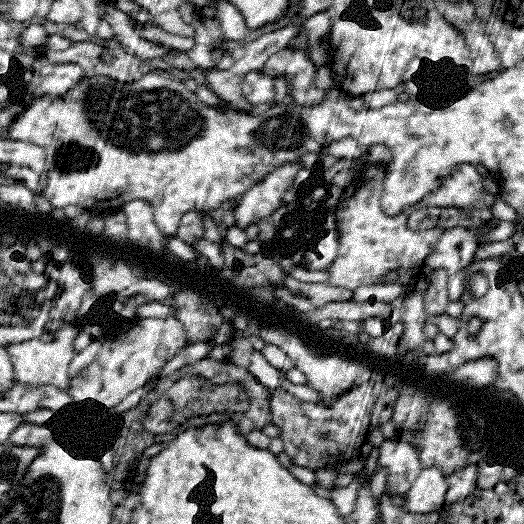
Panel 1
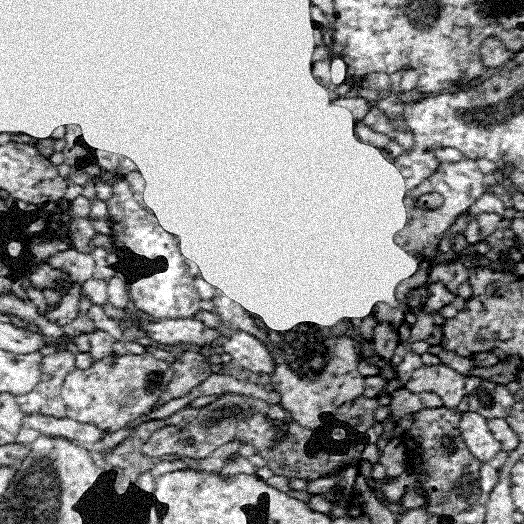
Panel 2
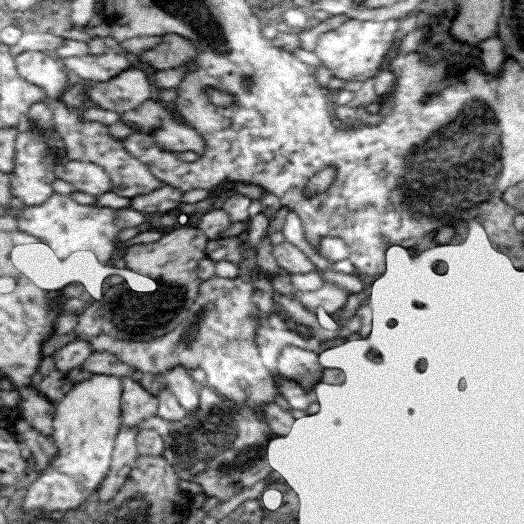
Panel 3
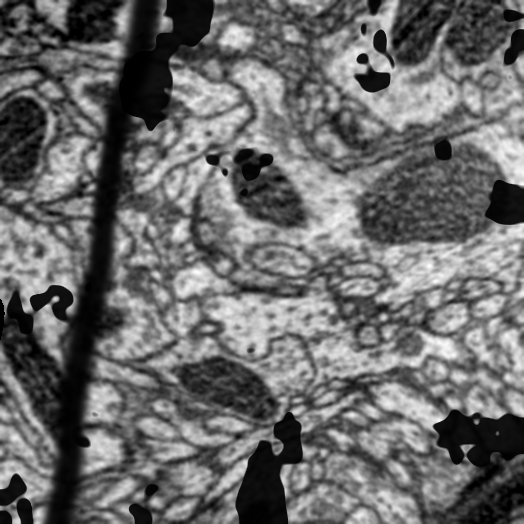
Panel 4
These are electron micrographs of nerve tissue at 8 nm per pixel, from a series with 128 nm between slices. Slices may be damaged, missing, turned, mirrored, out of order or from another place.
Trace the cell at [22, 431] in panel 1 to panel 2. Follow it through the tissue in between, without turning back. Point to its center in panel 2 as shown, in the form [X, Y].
[10, 455]

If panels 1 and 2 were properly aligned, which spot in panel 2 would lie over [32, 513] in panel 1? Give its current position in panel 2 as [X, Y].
[29, 522]

